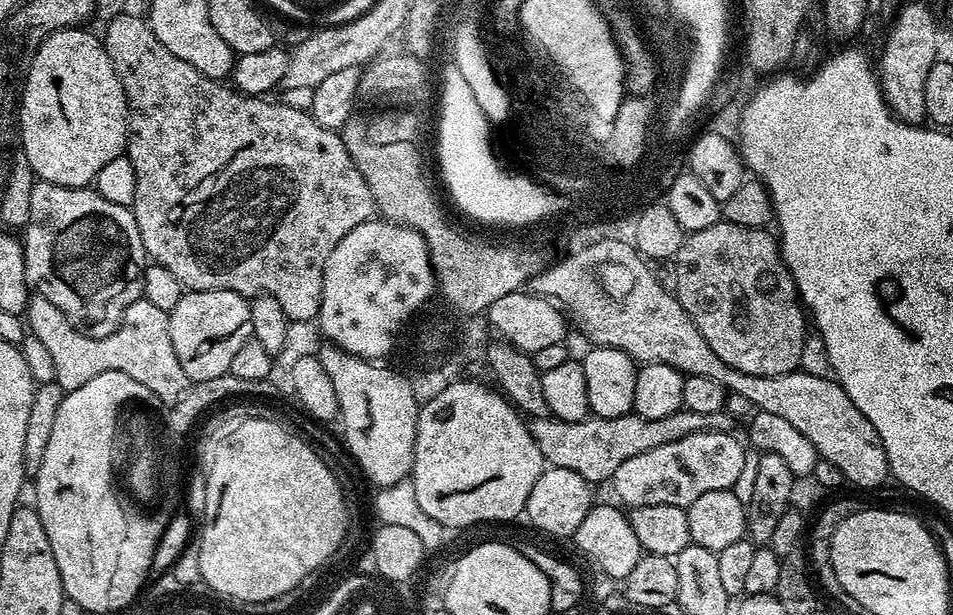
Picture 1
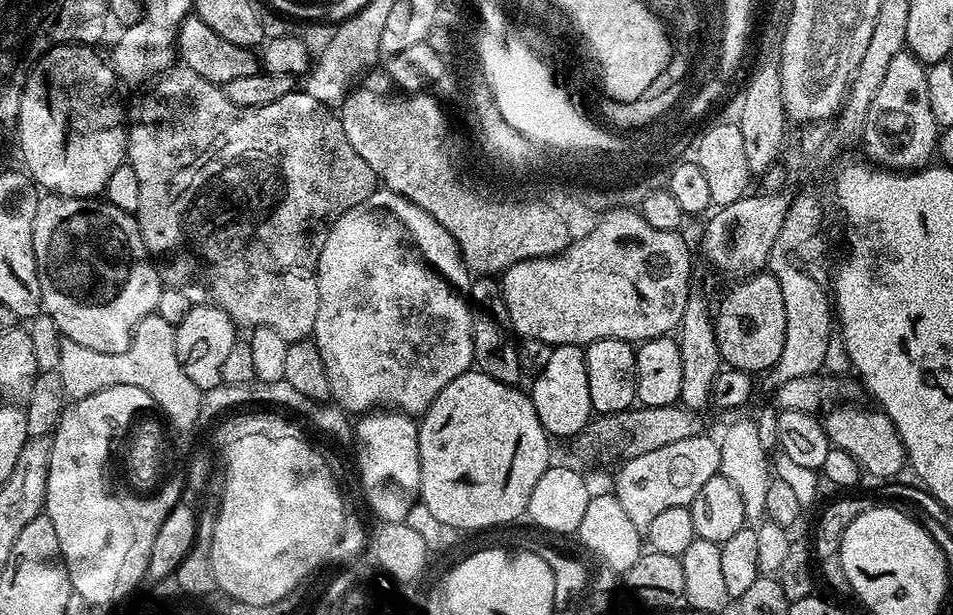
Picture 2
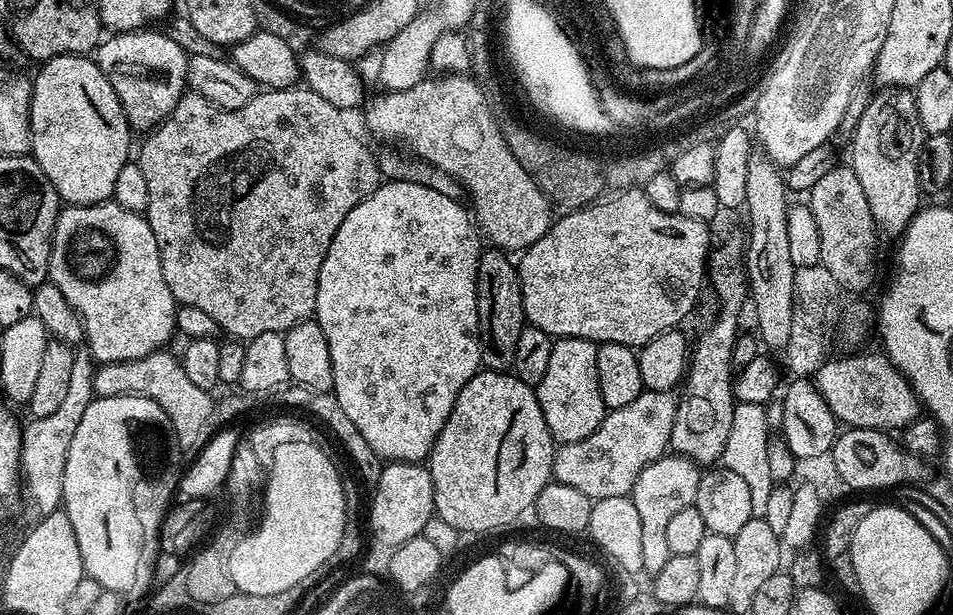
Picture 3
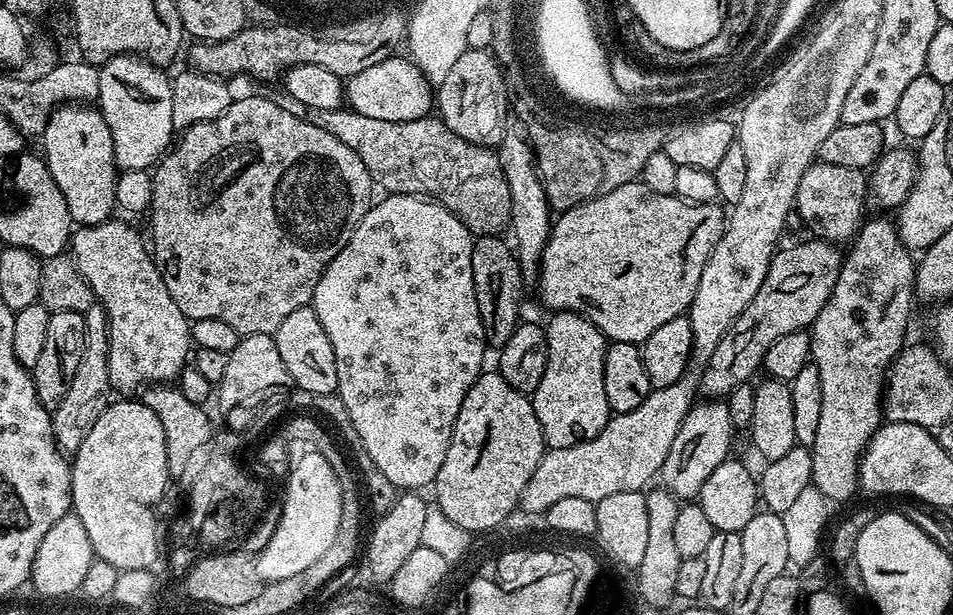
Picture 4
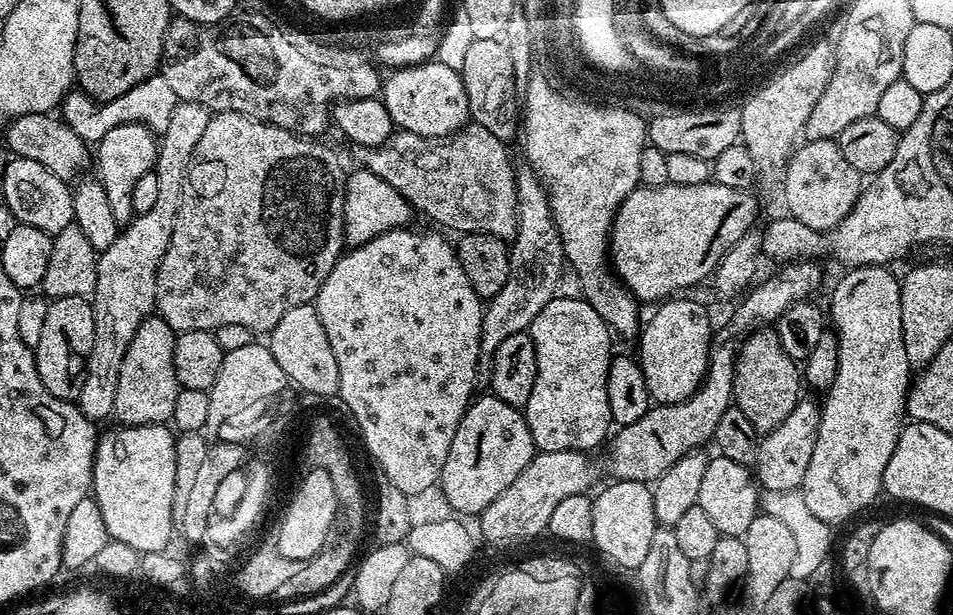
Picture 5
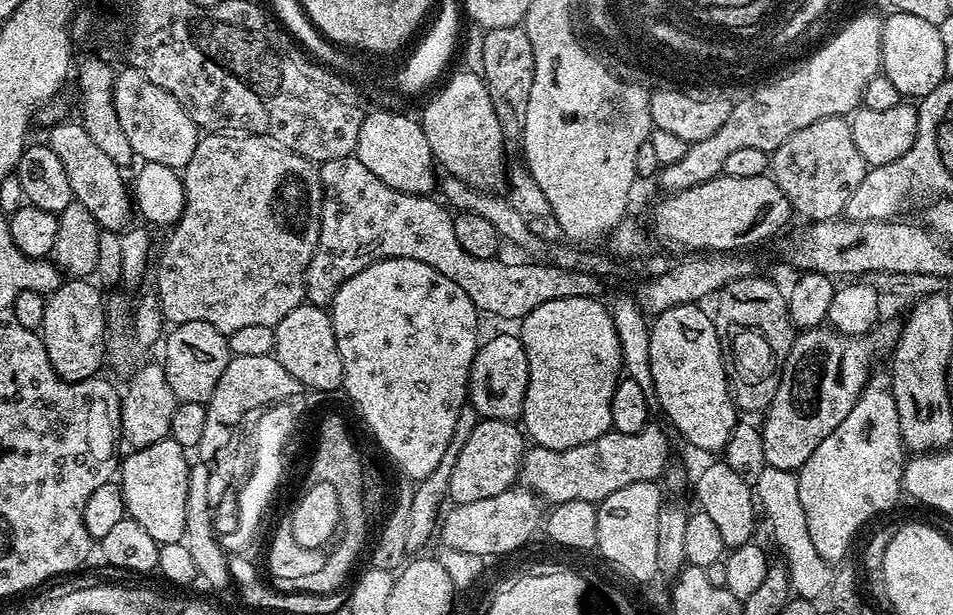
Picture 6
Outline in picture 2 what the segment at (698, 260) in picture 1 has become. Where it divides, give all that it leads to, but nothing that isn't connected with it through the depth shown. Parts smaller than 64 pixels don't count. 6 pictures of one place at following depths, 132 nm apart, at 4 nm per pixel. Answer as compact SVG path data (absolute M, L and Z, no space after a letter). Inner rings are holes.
M767 270L741 279L714 308L716 340L723 363L743 372L763 374L775 366L786 343L786 315L778 278Z

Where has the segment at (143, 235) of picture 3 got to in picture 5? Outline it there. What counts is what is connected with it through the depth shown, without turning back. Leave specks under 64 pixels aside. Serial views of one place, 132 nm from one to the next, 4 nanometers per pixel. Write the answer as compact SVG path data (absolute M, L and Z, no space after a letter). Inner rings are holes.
M152 314L141 322L129 344L121 368L118 369L112 416L120 419L121 425L146 426L168 424L174 414L174 398L181 387L174 374L174 346L177 333L158 314Z

